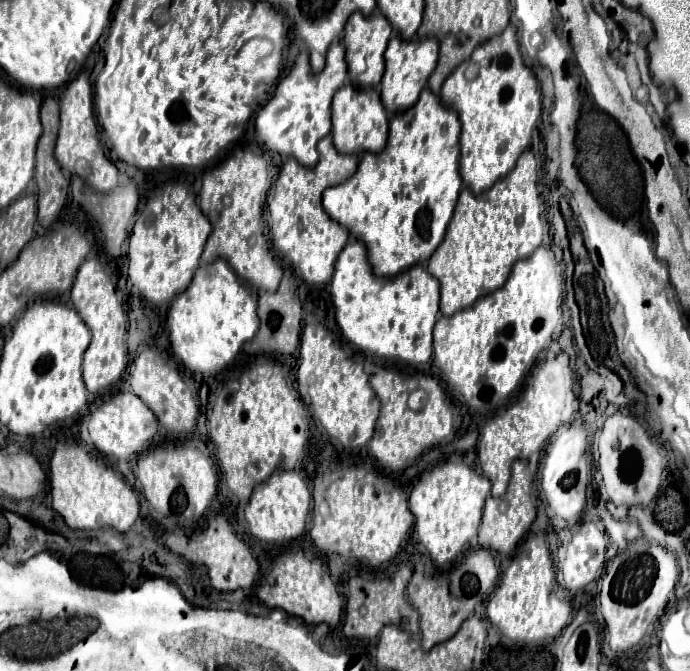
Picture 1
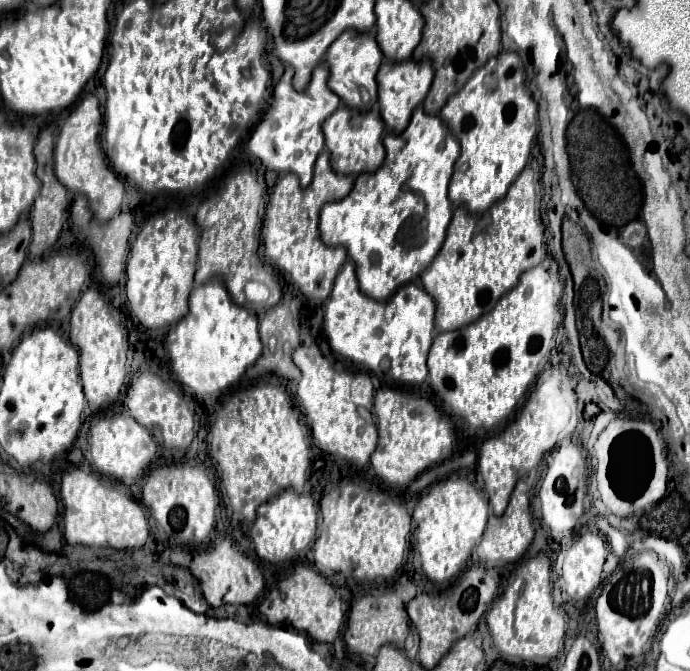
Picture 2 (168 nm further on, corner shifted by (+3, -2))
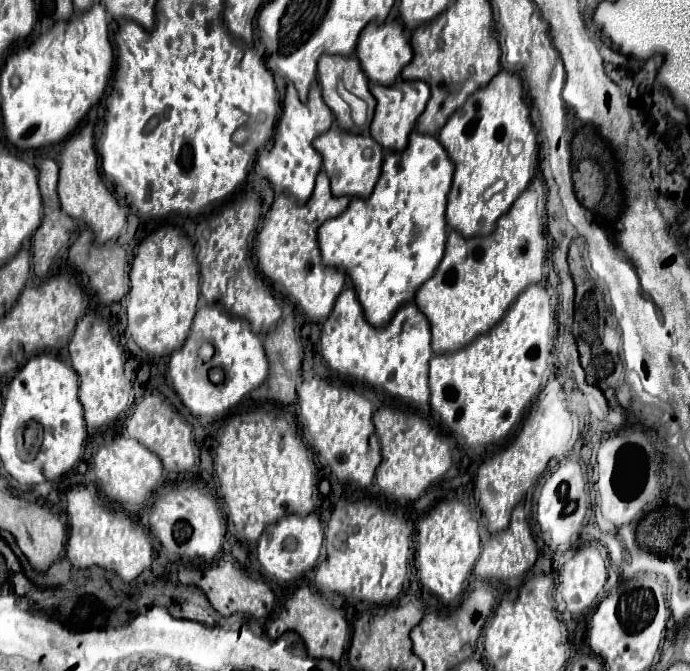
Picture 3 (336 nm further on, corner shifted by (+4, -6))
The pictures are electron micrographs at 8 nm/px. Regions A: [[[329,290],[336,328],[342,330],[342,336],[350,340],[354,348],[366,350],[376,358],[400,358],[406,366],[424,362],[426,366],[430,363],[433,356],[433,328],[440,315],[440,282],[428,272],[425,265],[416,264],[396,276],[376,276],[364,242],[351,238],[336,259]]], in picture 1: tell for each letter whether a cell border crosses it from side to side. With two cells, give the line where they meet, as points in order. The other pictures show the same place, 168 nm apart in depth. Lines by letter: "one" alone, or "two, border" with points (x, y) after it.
A: one

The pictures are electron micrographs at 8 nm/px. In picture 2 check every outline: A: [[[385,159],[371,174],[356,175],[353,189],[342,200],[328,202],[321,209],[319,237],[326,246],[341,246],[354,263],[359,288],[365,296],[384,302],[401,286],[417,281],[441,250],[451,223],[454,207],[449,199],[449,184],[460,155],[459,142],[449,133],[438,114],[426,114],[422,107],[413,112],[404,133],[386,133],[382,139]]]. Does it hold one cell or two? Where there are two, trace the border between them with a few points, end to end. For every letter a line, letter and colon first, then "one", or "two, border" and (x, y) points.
A: one

